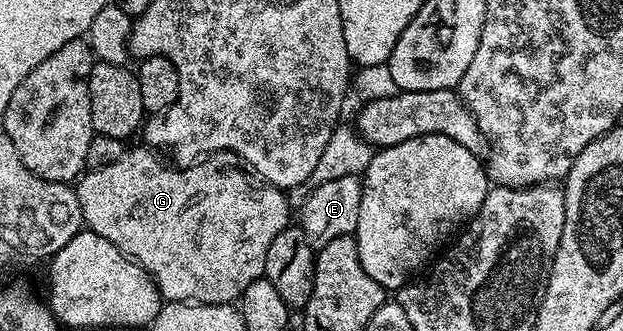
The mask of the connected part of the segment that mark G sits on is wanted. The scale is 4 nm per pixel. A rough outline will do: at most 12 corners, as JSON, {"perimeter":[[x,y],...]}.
{"perimeter":[[217,151],[90,168],[86,230],[164,300],[234,304],[292,222]]}

